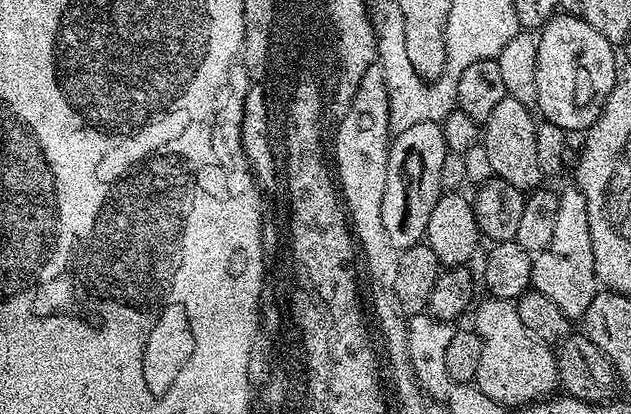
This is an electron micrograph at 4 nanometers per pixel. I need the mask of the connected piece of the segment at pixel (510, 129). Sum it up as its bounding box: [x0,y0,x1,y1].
[482,95,542,191]

